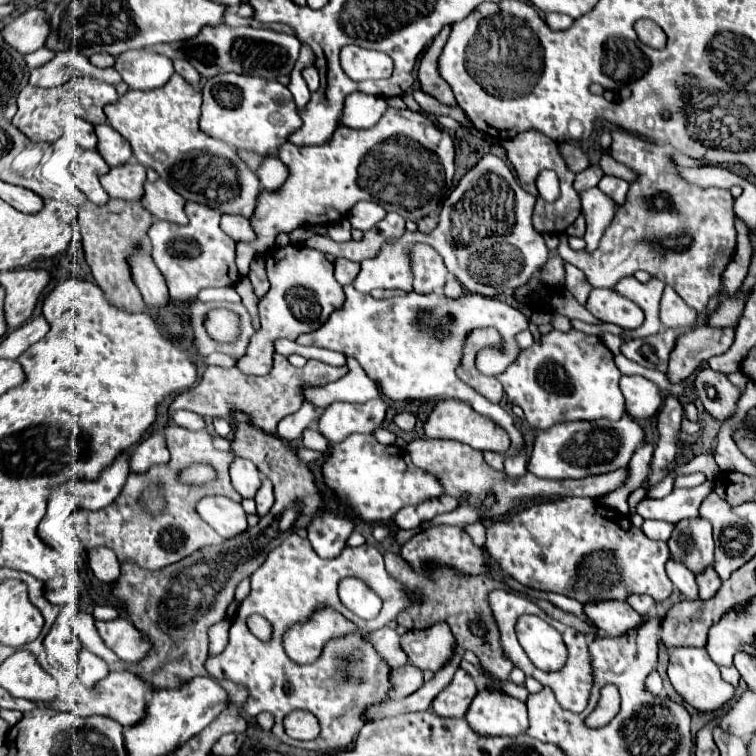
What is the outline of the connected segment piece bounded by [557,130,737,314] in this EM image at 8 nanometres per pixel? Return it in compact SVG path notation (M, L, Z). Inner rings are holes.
M615 130L613 132L613 144L611 144L611 156L625 164L627 168L635 170L639 178L631 184L627 192L625 204L617 210L611 226L603 234L603 240L597 250L573 250L567 244L567 234L559 234L559 254L563 260L577 266L587 282L593 288L613 288L615 282L623 276L633 276L637 270L645 270L651 276L659 278L661 282L669 284L687 306L693 306L697 314L705 312L705 306L711 298L721 294L721 274L725 272L725 266L729 264L729 258L733 258L735 250L735 226L733 226L733 196L729 190L721 188L699 188L679 178L675 172L669 154L673 154L673 148L667 144L655 144L647 142L639 136L633 136L629 132Z

